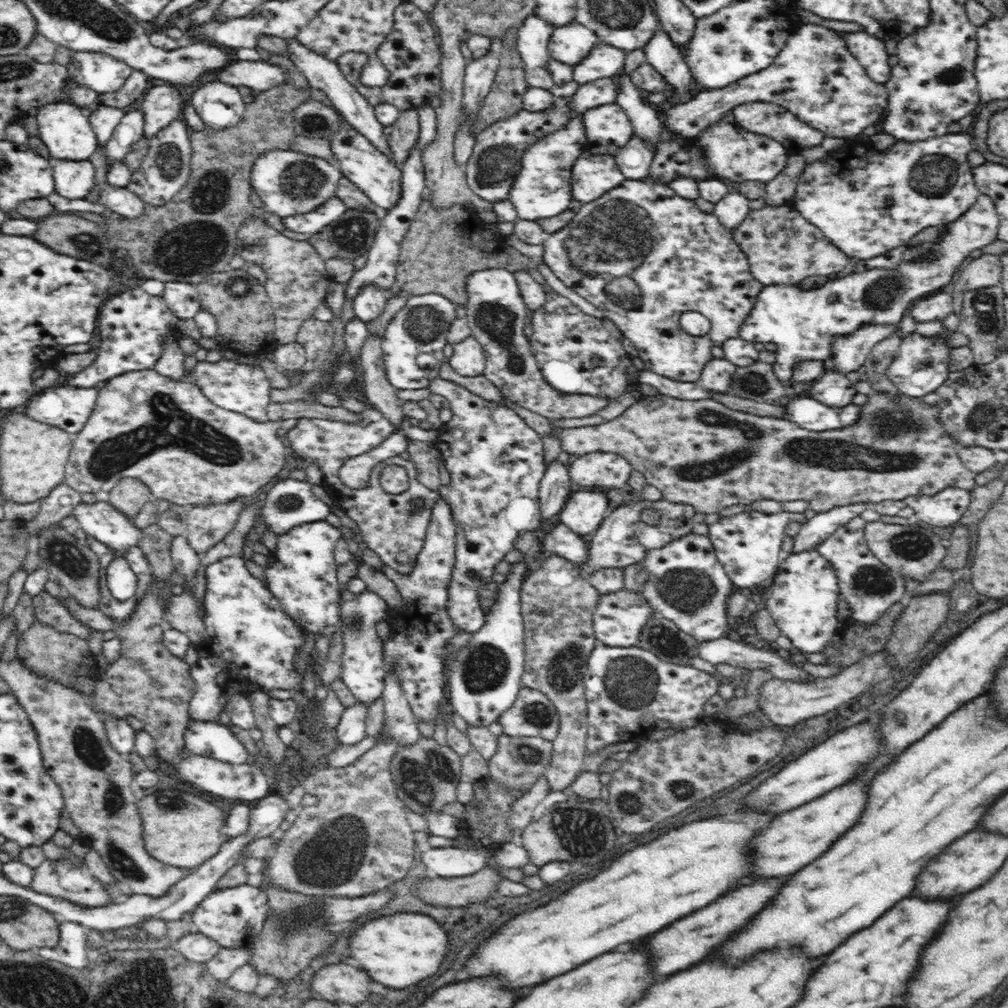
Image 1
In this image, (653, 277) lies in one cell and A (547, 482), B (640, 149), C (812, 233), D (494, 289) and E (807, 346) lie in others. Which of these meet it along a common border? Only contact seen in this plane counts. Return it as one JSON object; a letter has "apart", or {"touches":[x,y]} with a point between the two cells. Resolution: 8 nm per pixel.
{"A":"apart","B":{"touches":[637,179]},"C":{"touches":[746,259]},"D":"apart","E":{"touches":[750,310]}}

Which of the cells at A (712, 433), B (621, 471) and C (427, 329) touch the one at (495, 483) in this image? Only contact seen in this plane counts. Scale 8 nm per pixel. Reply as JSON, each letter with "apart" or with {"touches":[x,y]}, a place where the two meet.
{"A":{"touches":[522,419]},"B":"apart","C":{"touches":[431,380]}}

